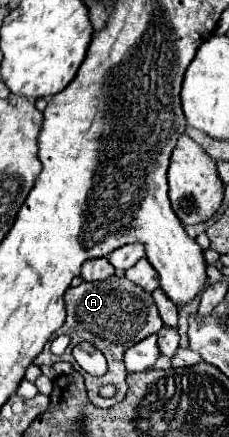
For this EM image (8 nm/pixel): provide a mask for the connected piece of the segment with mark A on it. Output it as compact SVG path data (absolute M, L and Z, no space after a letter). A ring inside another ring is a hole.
M108 278L104 282L82 282L80 286L76 288L68 288L66 294L64 294L64 304L66 304L66 322L64 326L54 332L52 340L60 334L68 334L72 338L68 350L58 358L50 352L50 346L44 348L36 358L34 358L34 364L36 366L42 366L42 364L48 364L52 366L54 362L58 360L64 360L64 362L70 362L74 366L74 370L82 374L84 378L84 384L86 384L86 394L88 394L88 400L98 406L98 408L110 408L118 402L124 400L126 392L128 392L128 384L126 384L126 376L128 376L128 370L124 366L124 352L128 348L132 348L136 342L140 342L142 338L148 338L150 334L156 334L160 328L162 328L162 320L158 316L158 310L156 310L156 304L152 300L150 294L146 294L146 290L142 290L140 286L134 286L128 278ZM78 342L90 342L94 344L98 350L104 352L106 360L108 360L108 372L102 376L102 378L94 378L90 374L84 374L84 370L80 366L76 366L74 358L72 358L72 348L78 344ZM104 384L114 384L118 388L118 394L114 398L102 398L98 394L98 388L104 386Z

